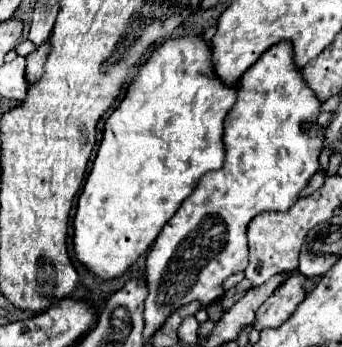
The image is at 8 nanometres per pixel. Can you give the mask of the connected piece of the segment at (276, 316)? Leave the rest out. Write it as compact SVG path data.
M293 273L257 311L253 329L263 331L263 329L275 329L279 327L293 311L295 307L305 299L303 291L303 281L305 277L299 273Z

